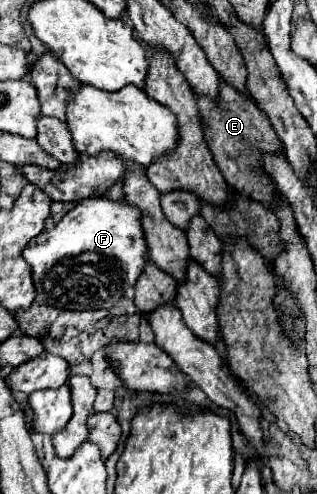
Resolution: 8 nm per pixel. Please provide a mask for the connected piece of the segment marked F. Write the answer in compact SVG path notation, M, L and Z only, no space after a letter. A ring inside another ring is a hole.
M91 196L81 200L73 210L69 210L53 230L43 230L35 236L23 250L23 258L33 268L33 280L39 300L47 300L51 306L65 308L111 308L119 298L135 286L137 278L143 274L147 262L147 242L141 226L141 212L135 206L127 206L123 200L113 202L103 196Z

